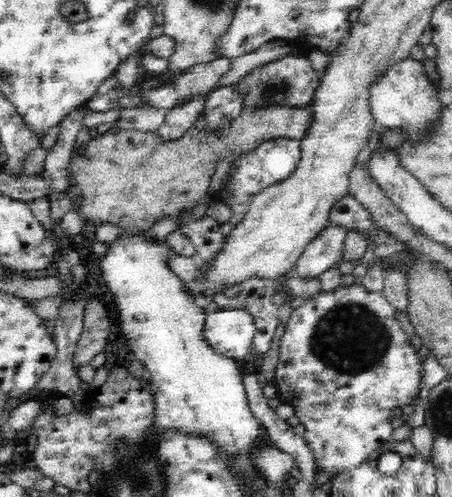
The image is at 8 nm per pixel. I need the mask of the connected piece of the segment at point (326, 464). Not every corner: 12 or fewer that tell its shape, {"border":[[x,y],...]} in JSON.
{"border":[[360,285],[292,311],[274,385],[316,472],[419,402],[419,354]]}

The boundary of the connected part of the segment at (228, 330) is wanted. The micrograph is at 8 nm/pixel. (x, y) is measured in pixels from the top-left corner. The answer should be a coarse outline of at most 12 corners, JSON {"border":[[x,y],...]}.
{"border":[[243,309],[206,317],[204,340],[242,363],[256,335]]}

